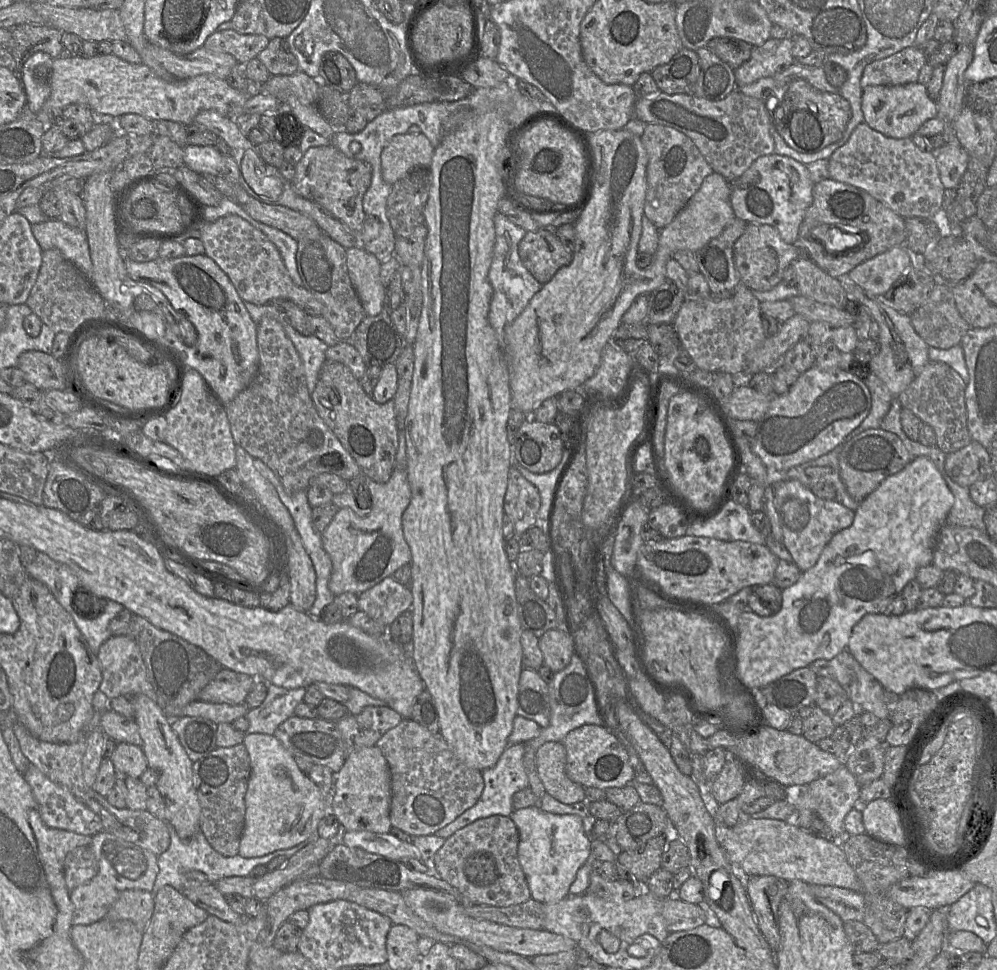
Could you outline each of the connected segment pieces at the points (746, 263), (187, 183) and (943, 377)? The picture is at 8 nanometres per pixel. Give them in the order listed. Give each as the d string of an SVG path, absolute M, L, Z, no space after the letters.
M747 224L744 233L734 244L733 257L742 284L752 291L769 291L782 282L784 270L799 257L799 250L785 243L773 226Z
M185 164L176 169L174 177L176 183L198 204L216 206L223 198L221 192L216 189L209 178L194 172Z
M930 361L897 397L903 408L911 410L923 423L932 426L937 446L945 454L951 454L972 441L968 430L966 387L962 377L948 364Z

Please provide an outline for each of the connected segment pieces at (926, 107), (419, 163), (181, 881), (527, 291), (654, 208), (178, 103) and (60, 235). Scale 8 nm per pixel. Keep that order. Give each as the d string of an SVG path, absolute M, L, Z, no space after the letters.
M918 82L895 86L870 86L862 92L864 120L873 130L894 139L912 138L927 121L937 117L937 102L927 92L927 87Z
M422 132L393 136L381 154L383 180L393 185L416 168L429 169L433 153L433 146Z
M170 826L170 846L164 853L157 856L159 872L155 879L151 893L155 897L159 889L165 885L170 885L182 893L182 891L186 888L185 874L191 870L203 872L211 883L227 877L249 876L251 871L256 866L268 864L271 860L278 856L291 858L308 843L309 841L304 841L292 848L277 850L261 857L244 858L240 855L226 857L211 847L201 830L199 830L190 839L181 839L175 829Z
M497 212L494 217L495 244L488 278L493 288L488 319L495 331L500 347L504 348L506 327L523 312L532 297L541 290L542 284L524 267L519 257L519 243L527 233L512 223L505 215Z
M647 124L641 141L648 155L644 215L660 230L673 221L705 177L714 172L693 141L674 128Z
M111 55L92 58L53 58L51 92L37 115L52 123L70 104L84 104L97 116L97 122L111 122L125 114L138 114L152 121L170 120L191 125L200 111L214 110L229 118L240 116L241 108L252 96L251 92L234 89L226 79L202 74L186 80L165 81L145 64L133 64Z
M60 219L31 225L42 251L58 249L78 270L91 280L93 265L85 230L70 227Z

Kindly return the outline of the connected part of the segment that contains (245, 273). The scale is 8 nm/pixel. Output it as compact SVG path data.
M229 214L214 222L206 222L199 215L191 230L197 227L199 239L204 245L204 254L225 272L243 301L265 305L276 300L289 300L309 316L322 315L322 303L303 286L293 282L277 247L248 221Z

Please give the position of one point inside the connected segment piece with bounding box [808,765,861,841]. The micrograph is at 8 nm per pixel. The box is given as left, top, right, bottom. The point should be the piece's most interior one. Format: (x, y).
(837, 793)

